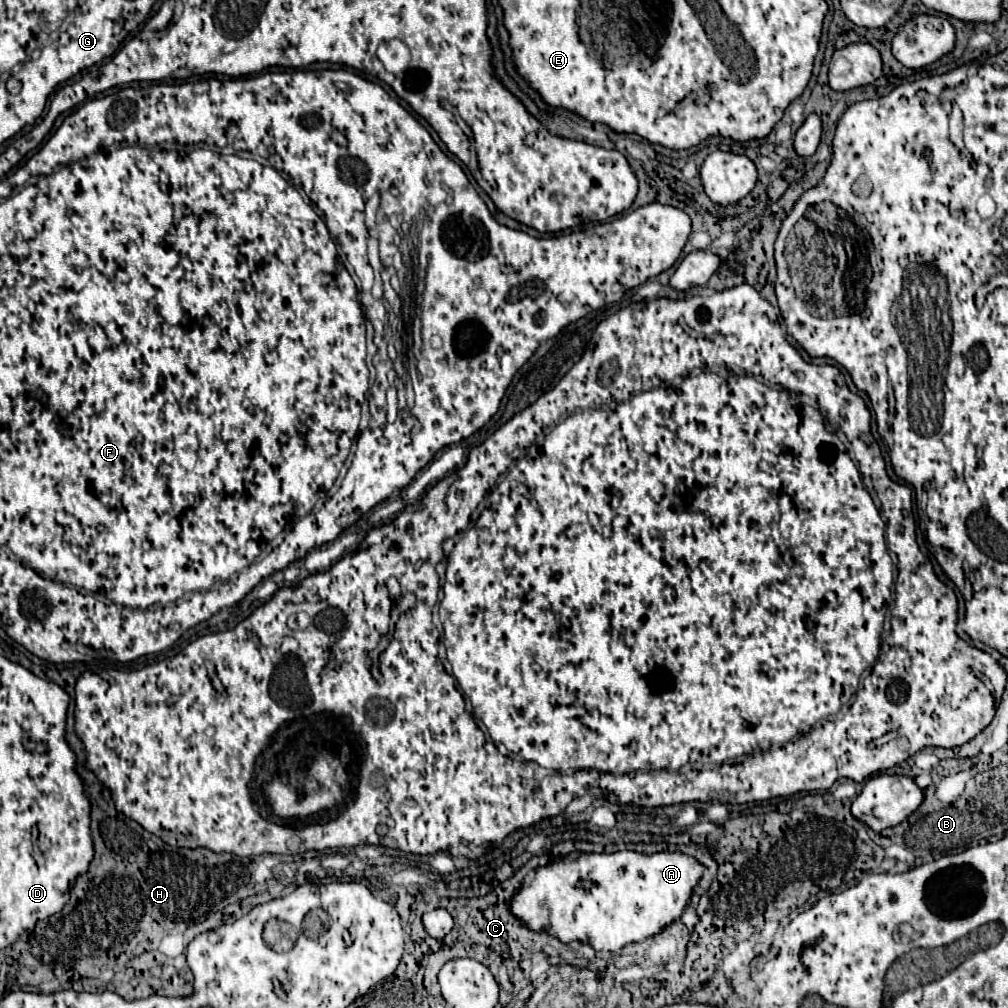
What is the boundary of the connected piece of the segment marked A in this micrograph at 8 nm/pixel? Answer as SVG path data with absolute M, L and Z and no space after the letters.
M616 852L616 854L568 854L560 860L550 862L546 868L538 868L534 878L512 898L510 910L522 918L528 928L548 928L550 934L562 942L588 940L596 950L620 950L622 946L658 934L666 924L678 918L690 900L692 886L700 880L702 866L694 858L678 852L658 852L644 856L638 852Z

